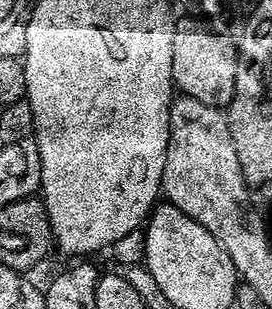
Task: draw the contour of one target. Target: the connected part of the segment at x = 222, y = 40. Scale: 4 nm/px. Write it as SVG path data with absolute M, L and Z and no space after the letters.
M202 18L179 19L172 38L172 78L175 89L183 96L196 98L213 108L225 109L234 101L238 46L235 37L209 28Z

